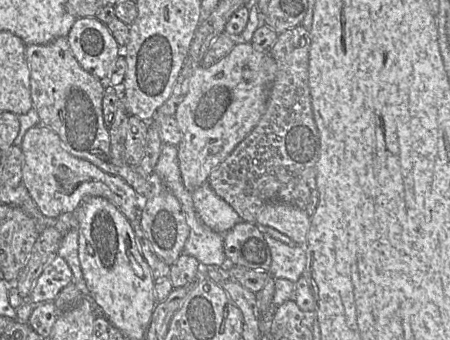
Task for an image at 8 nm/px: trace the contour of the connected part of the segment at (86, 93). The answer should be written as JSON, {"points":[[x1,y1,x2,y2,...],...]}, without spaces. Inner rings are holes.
{"points":[[59,37,44,45,27,45,26,60,30,71,30,90,33,108,38,113,41,123,54,131,60,138,64,148,73,156,84,159,113,176,119,176,137,193,139,198,151,198,155,195,155,176,145,178,135,167,114,164,110,152,109,129,103,118,102,100,105,92,105,82,85,71,74,57,66,37]]}

